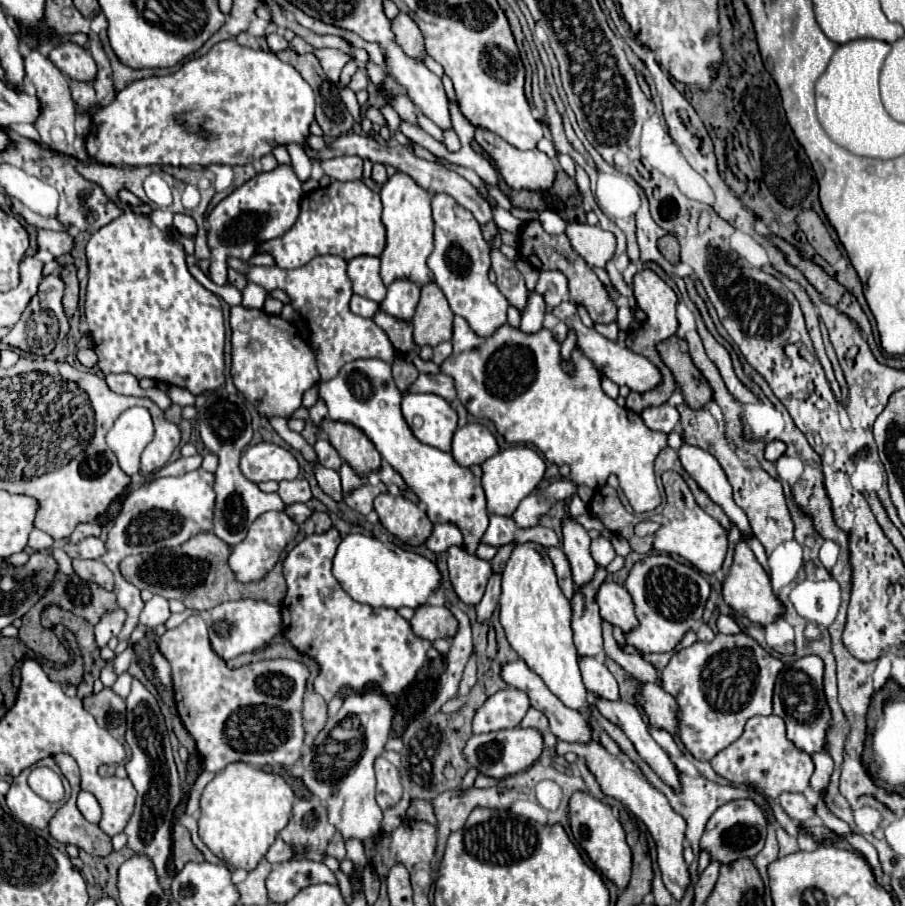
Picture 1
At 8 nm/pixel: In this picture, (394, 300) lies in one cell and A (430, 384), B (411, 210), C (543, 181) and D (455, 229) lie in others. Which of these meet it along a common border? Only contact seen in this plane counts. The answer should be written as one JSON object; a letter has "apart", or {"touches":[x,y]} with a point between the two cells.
{"A":"apart","B":{"touches":[407,280]},"C":"apart","D":"apart"}

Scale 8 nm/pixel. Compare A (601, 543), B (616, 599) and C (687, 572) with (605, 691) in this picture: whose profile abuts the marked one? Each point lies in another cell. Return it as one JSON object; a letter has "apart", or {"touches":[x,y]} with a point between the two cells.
{"A":"apart","B":"apart","C":"apart"}

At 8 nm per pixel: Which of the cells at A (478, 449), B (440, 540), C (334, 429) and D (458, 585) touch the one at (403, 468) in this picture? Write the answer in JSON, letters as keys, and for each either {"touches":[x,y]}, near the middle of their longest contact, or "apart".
{"A":{"touches":[455,462]},"B":{"touches":[454,525]},"C":{"touches":[362,433]},"D":{"touches":[468,551]}}

